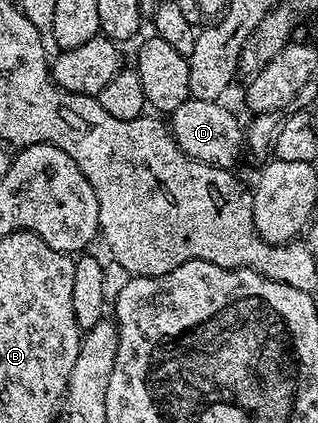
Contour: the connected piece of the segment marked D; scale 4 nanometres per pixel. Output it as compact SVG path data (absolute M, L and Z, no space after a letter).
M187 98L180 108L169 115L168 129L173 137L174 145L178 147L186 157L203 162L209 166L218 166L221 170L233 171L238 157L244 152L244 126L238 123L238 118L230 110L222 107L221 101L196 100Z

